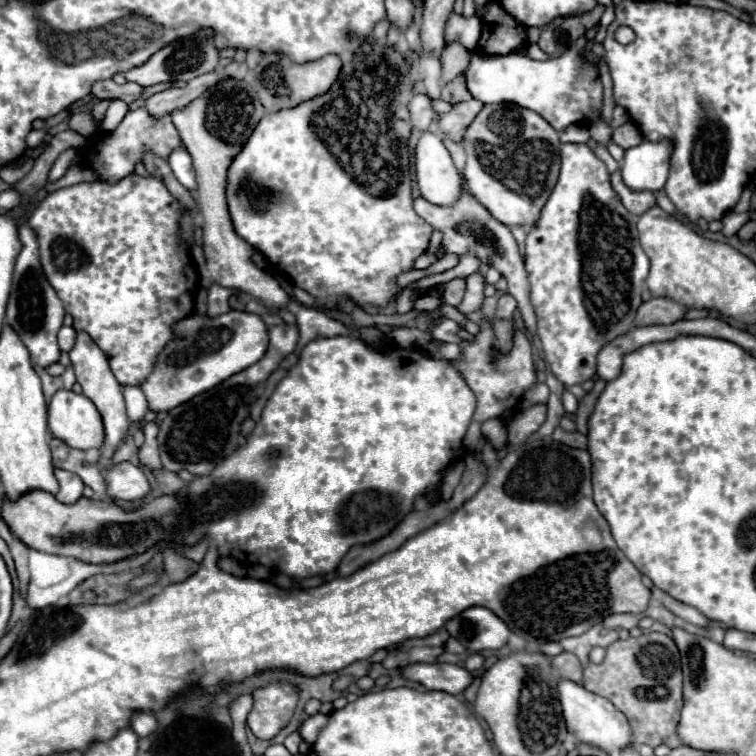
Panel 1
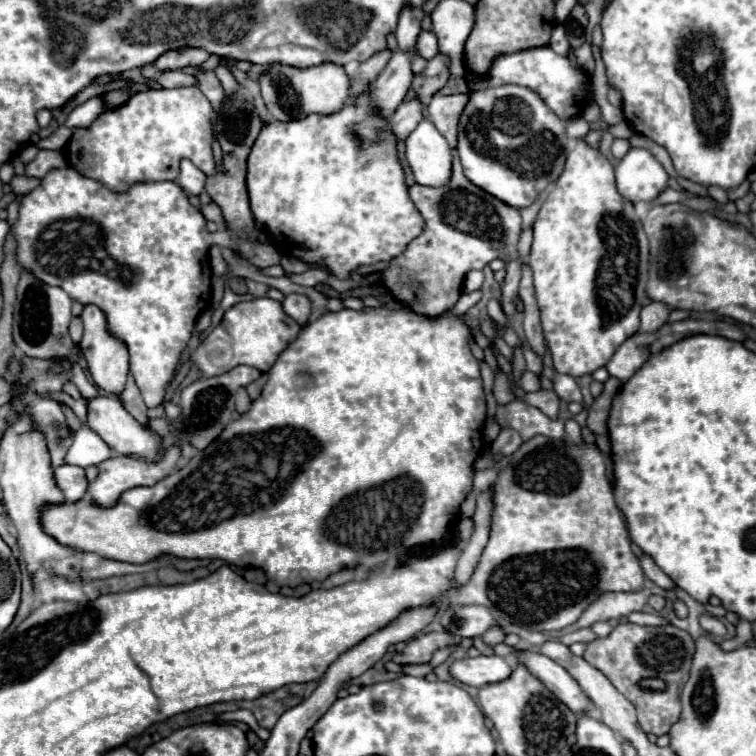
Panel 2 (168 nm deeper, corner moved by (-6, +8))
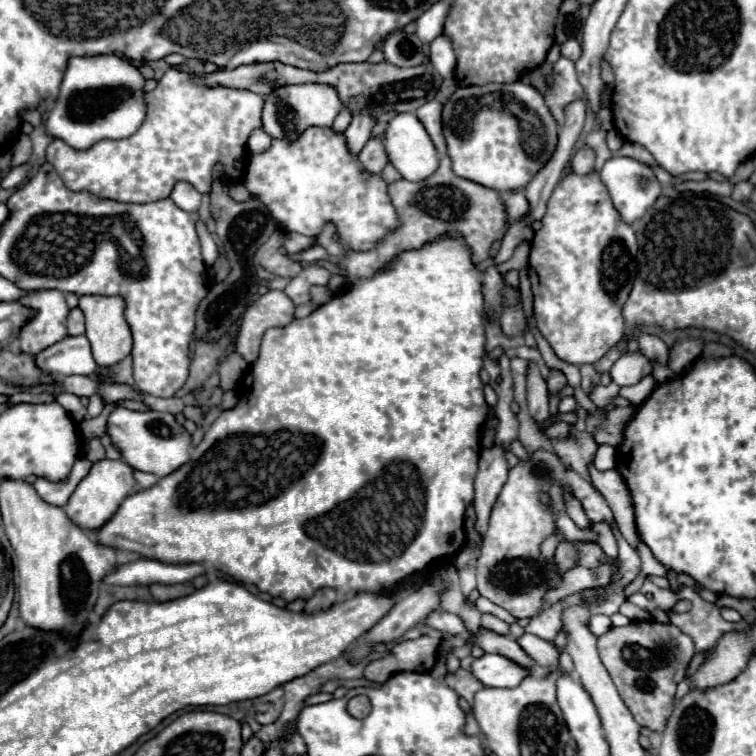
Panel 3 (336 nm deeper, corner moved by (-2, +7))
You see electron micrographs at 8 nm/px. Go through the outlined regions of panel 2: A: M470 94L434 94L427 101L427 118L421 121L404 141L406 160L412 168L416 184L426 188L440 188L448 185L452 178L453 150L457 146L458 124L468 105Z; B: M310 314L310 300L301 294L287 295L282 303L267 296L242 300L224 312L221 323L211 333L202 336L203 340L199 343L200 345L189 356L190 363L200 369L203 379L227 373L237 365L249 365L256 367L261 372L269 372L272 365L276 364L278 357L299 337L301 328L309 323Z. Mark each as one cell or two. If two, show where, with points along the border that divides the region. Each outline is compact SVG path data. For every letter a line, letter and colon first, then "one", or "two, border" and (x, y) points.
A: two, border (426, 118), (435, 126), (447, 144), (453, 149)
B: two, border (281, 303), (283, 312), (300, 328)

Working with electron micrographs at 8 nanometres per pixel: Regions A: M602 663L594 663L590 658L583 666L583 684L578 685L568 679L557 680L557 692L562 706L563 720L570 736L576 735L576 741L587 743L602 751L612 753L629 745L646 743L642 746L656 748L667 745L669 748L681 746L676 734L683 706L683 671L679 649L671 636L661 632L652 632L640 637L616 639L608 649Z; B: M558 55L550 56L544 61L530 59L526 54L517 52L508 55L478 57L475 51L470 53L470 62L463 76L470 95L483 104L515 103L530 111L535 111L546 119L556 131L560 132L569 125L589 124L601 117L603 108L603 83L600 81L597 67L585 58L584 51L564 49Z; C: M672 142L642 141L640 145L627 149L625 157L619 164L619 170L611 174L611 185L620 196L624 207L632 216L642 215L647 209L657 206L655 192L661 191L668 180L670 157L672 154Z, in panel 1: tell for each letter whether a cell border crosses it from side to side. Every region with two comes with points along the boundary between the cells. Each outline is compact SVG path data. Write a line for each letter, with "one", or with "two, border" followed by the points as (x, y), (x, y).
A: two, border (582, 686), (604, 696), (627, 718), (635, 743)
B: one
C: two, border (619, 171), (620, 179), (630, 189), (654, 192)

